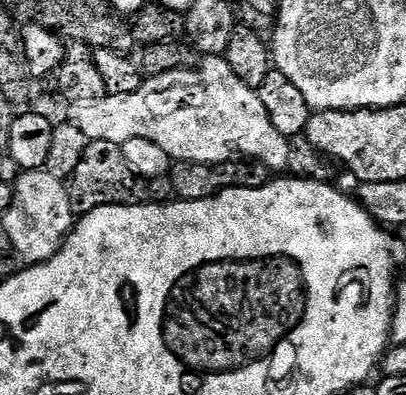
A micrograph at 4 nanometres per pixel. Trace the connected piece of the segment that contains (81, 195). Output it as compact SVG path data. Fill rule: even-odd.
M90 142L83 160L79 160L79 168L67 180L67 189L78 215L104 206L139 206L150 197L149 182L131 172L120 142Z

